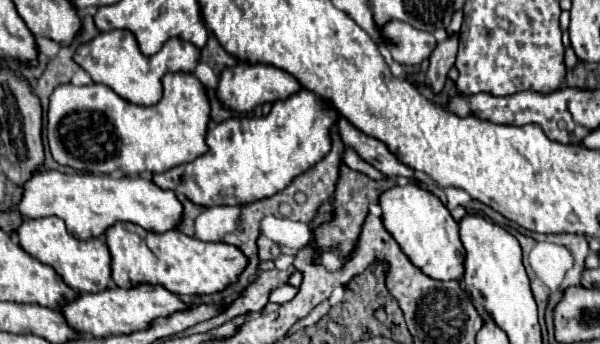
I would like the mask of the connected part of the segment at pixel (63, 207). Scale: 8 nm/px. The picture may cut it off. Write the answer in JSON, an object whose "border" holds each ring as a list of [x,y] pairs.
{"border":[[[39,168],[31,180],[23,184],[23,196],[17,206],[23,218],[57,216],[67,224],[67,230],[77,240],[101,238],[115,222],[135,222],[145,230],[167,232],[181,222],[181,202],[175,192],[163,190],[151,180],[139,176],[93,176],[93,174],[65,174],[57,170]]]}

